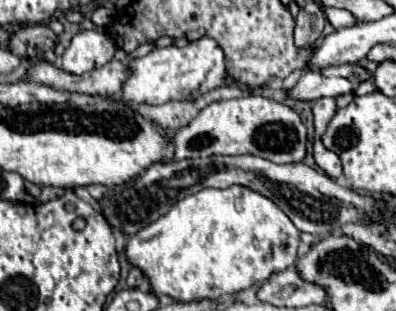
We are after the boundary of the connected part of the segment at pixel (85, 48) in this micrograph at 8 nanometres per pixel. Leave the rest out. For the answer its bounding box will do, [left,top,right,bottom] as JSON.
[62,31,116,75]

